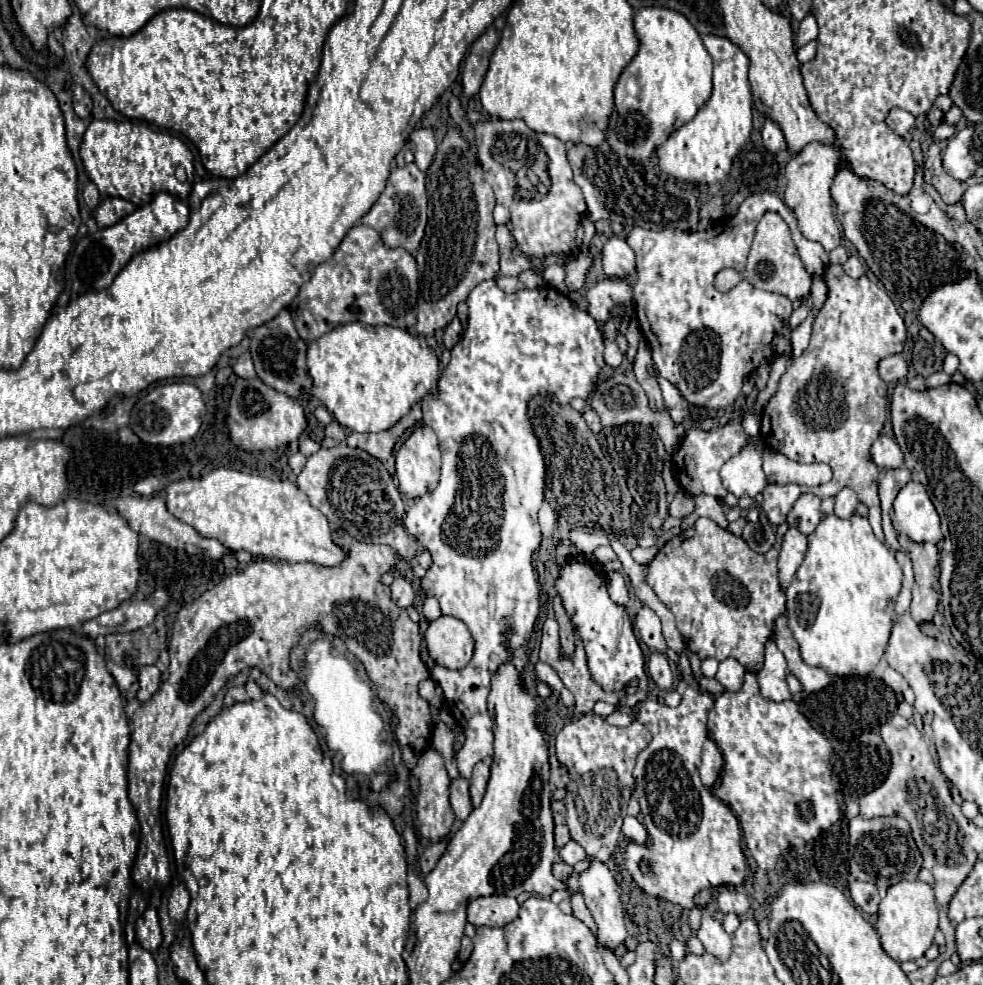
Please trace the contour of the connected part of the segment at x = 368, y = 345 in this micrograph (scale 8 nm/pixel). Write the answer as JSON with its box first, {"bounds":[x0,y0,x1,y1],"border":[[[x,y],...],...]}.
{"bounds":[307,321,441,433],"border":[[[359,321],[337,327],[309,343],[307,367],[313,377],[309,393],[335,415],[339,425],[357,433],[391,429],[423,397],[437,393],[441,375],[439,357],[417,335],[407,329],[371,327]]]}

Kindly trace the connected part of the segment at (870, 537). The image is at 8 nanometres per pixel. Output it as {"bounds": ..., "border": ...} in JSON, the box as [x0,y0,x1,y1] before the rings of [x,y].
{"bounds":[787,517,901,677],"border":[[[823,517],[819,527],[809,535],[805,561],[797,569],[795,579],[787,589],[787,617],[793,637],[801,647],[801,659],[811,667],[827,669],[827,673],[839,677],[871,675],[881,661],[891,635],[895,615],[893,597],[897,597],[901,589],[901,577],[901,567],[895,555],[873,535],[873,529],[865,517]]]}

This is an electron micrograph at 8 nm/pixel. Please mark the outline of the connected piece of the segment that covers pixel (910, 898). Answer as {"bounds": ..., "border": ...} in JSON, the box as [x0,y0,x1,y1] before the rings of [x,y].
{"bounds":[875,879,937,963],"border":[[[919,879],[915,881],[899,881],[887,889],[887,895],[879,903],[879,917],[875,929],[881,937],[881,945],[889,957],[897,963],[919,959],[933,943],[933,935],[937,931],[937,903],[935,893],[929,883]]]}

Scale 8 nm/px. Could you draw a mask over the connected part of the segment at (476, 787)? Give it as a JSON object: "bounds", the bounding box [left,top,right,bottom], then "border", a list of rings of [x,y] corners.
{"bounds":[471,757,493,807],"border":[[[485,757],[473,769],[473,777],[471,777],[471,803],[473,803],[473,807],[479,807],[483,795],[485,795],[485,787],[487,787],[487,781],[489,781],[491,761],[493,761],[491,757]]]}

